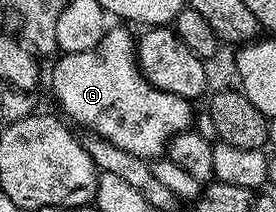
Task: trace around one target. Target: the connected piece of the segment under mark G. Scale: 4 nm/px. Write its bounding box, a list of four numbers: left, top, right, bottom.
[52,28,193,162]

